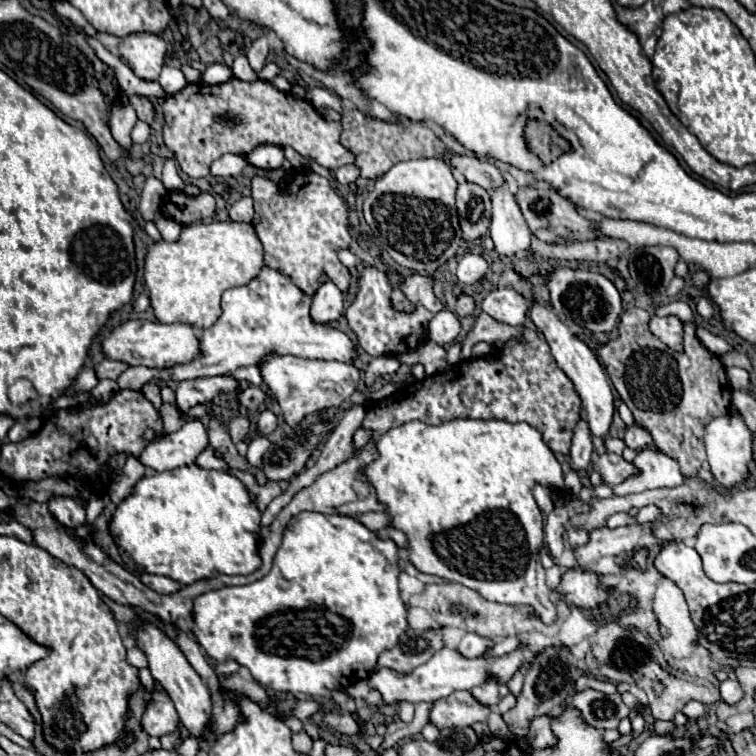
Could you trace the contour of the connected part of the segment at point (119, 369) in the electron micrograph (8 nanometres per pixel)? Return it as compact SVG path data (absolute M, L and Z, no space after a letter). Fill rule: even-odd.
M102 360L100 364L96 364L94 366L94 370L96 370L96 374L98 374L98 378L102 380L102 378L112 378L112 380L116 380L124 370L128 370L130 366L126 364L126 362L116 362L116 360Z

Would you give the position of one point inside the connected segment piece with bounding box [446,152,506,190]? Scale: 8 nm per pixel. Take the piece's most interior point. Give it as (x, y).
(488, 176)

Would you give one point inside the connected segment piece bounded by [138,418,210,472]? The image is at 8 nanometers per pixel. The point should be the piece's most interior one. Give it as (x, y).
(174, 450)

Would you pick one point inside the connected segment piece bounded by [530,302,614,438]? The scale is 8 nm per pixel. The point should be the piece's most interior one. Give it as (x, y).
(578, 362)

